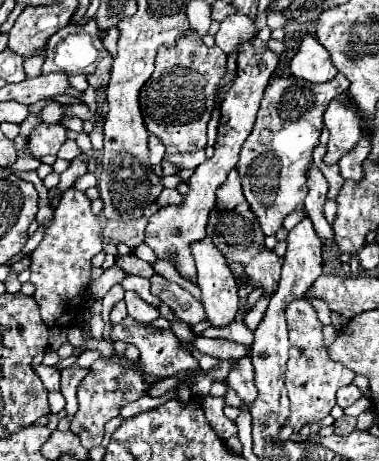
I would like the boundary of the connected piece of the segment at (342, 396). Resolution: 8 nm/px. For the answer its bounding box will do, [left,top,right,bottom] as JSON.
[337,385,361,409]

